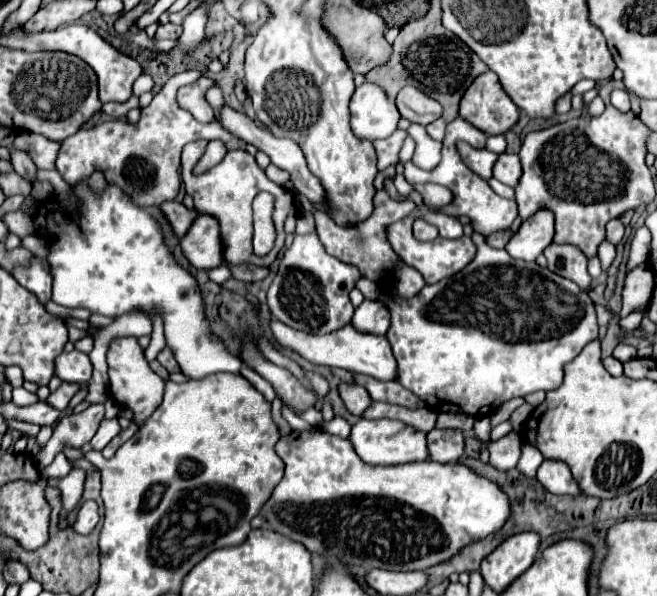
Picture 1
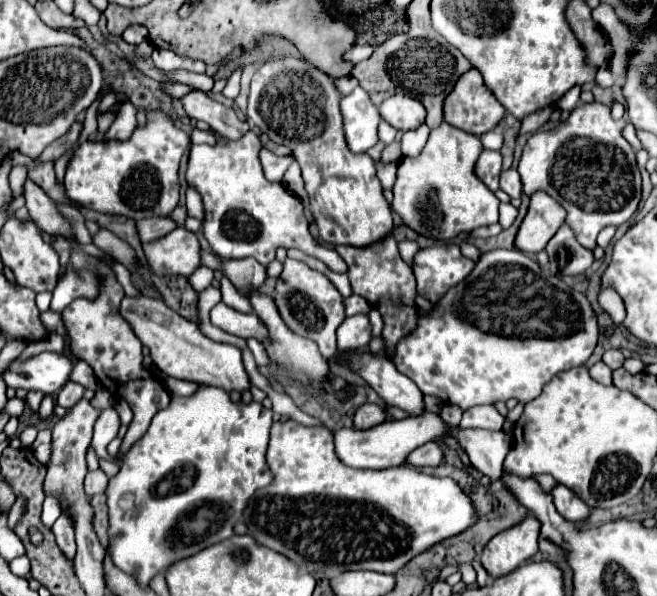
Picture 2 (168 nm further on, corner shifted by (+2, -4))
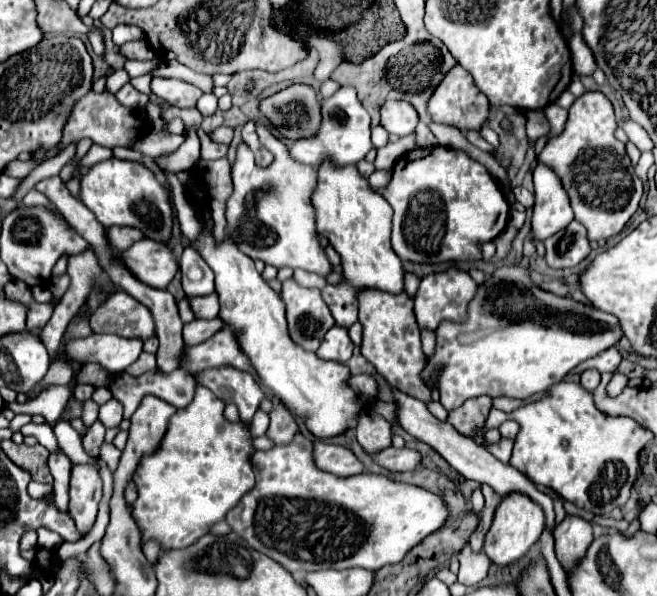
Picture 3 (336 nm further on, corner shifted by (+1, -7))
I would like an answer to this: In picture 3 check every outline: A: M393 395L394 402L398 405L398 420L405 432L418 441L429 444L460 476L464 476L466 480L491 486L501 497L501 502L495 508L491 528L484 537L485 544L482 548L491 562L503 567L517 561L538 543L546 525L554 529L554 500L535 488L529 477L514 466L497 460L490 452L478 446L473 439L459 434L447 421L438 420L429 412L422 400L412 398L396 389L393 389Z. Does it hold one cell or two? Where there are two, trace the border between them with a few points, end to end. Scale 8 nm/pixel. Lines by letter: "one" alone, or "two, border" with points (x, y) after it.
A: two, border (500, 496), (513, 490), (525, 493), (540, 507), (546, 524)

